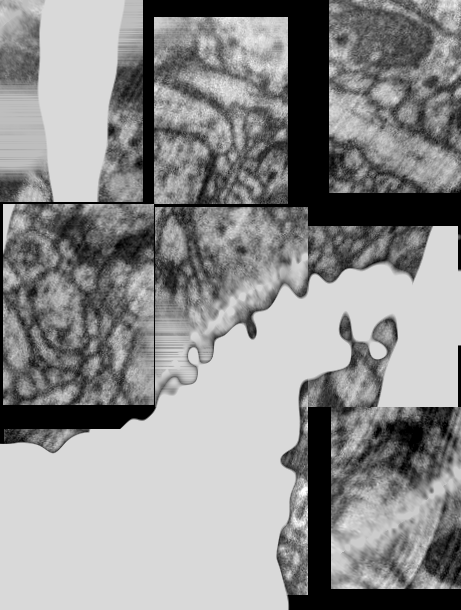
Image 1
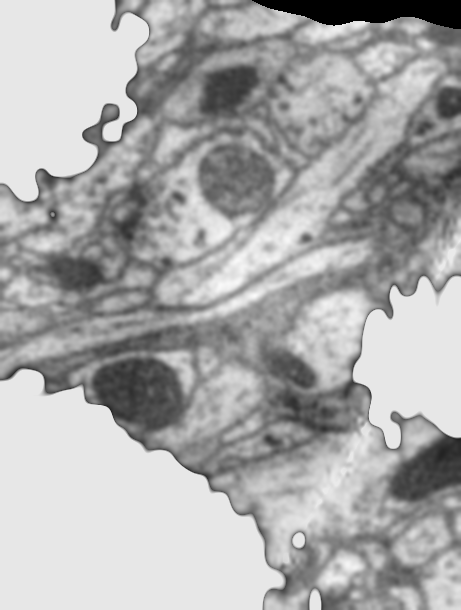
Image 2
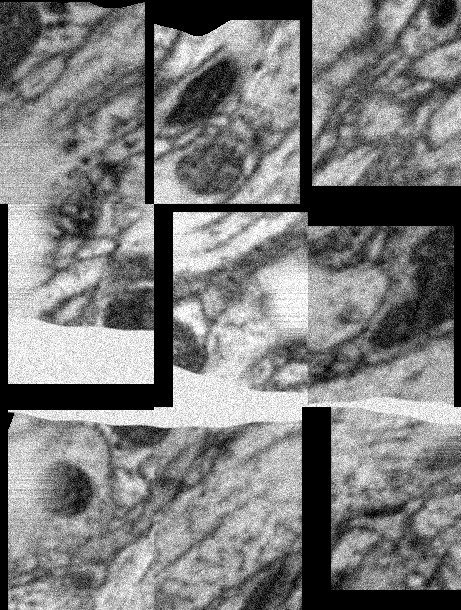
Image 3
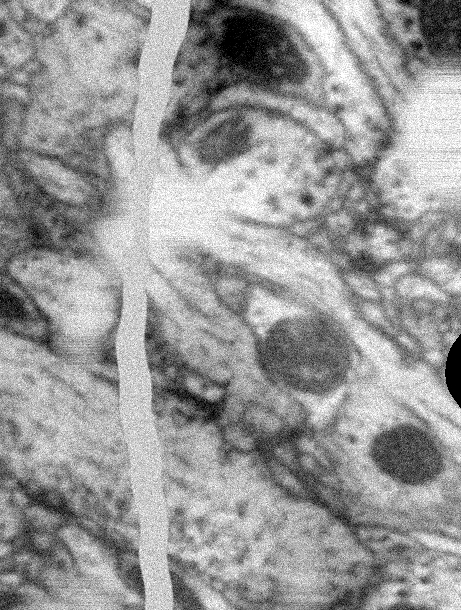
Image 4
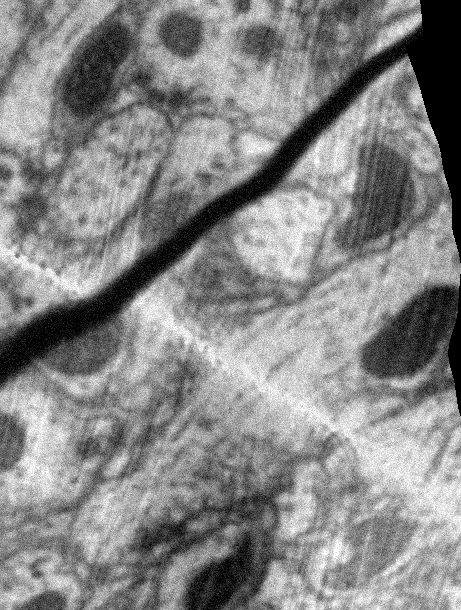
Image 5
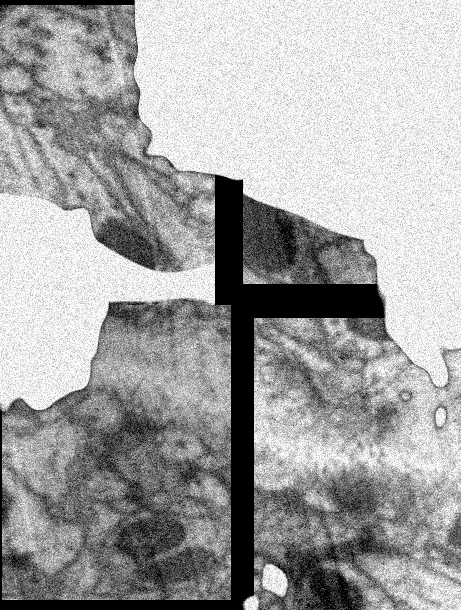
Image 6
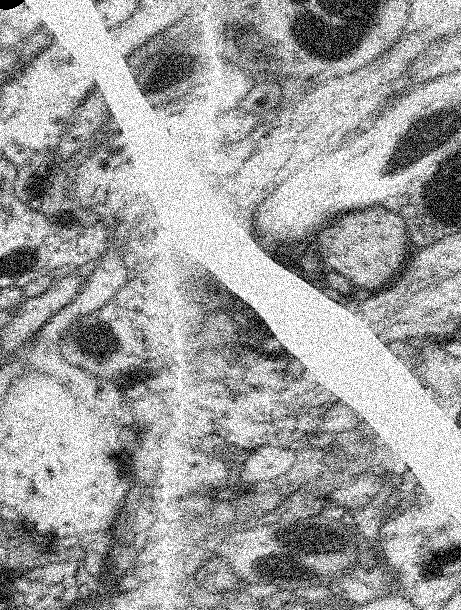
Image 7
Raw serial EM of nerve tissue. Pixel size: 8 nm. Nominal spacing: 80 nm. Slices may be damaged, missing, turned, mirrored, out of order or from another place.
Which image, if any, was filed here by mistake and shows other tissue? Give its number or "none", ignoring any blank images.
1

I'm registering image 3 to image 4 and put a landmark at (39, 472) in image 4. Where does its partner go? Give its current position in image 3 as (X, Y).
(397, 487)

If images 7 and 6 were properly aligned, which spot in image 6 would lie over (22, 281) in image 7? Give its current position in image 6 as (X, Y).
(197, 196)

